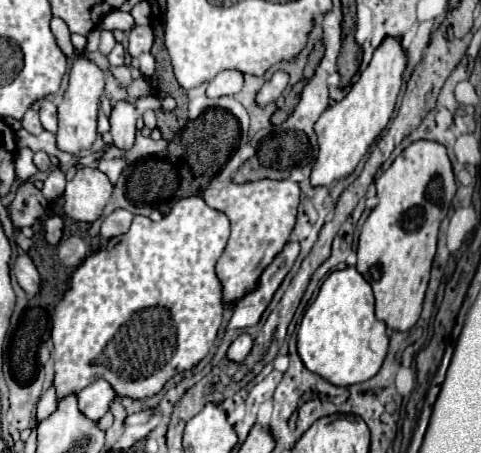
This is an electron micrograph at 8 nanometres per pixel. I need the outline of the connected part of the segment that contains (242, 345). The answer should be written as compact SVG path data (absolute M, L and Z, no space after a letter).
M241 333L241 335L231 343L231 347L229 347L229 351L227 351L227 357L229 357L231 361L241 363L241 361L249 355L251 347L253 347L253 337L251 337L249 333Z

